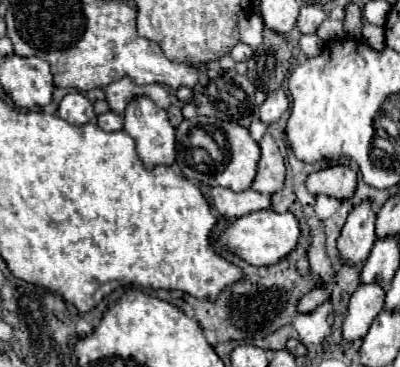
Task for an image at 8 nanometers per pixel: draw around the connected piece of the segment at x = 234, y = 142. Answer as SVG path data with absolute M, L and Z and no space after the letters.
M224 122L222 130L226 132L226 140L230 144L230 160L220 172L214 172L210 186L224 186L234 192L242 192L254 182L256 166L260 160L260 146L250 136L248 128L240 124Z

